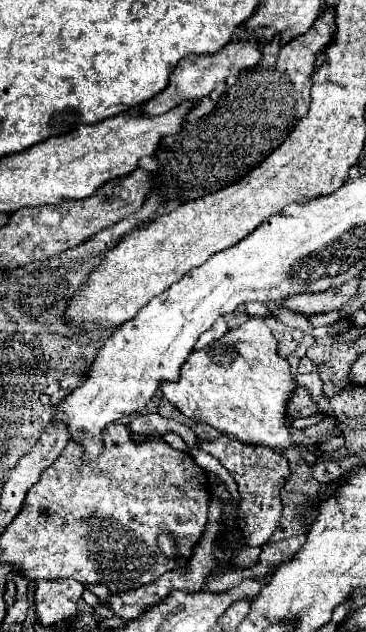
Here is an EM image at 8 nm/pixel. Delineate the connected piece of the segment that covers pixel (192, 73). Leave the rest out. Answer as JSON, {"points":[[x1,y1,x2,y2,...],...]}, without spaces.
{"points":[[239,41,239,43,227,43,221,53,215,53,215,55,191,55,191,57,185,57,177,63,175,71,171,73,171,79,169,79,169,85,159,93,155,95,153,99,149,99,147,103,143,103,137,113,141,115,147,115,147,117,153,117,153,115,163,115,167,111,171,111,173,107,179,107,181,103,185,101,191,101,191,103,197,103,199,99,207,97,219,83,225,83,225,79,229,75,237,75,245,69,251,69,253,65,257,65,257,61,261,59,261,53,257,49,257,43,253,41]]}

